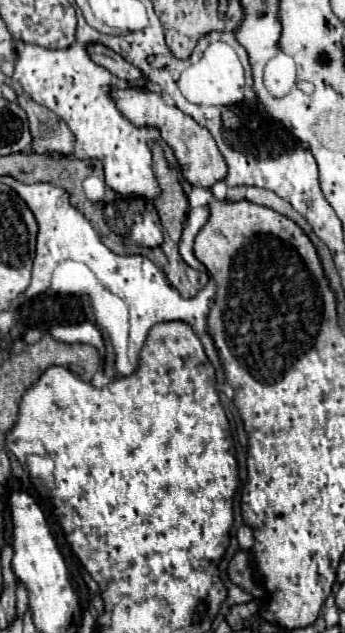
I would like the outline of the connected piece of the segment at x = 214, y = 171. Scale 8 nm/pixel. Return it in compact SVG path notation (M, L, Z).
M125 88L117 90L113 94L117 98L117 106L125 118L129 118L137 126L155 126L161 130L163 140L173 148L175 158L183 170L183 176L189 184L199 186L199 188L211 188L215 182L225 180L227 176L227 162L223 154L219 152L213 136L209 134L207 128L197 124L191 116L185 116L179 108L167 106L157 92L151 92L147 88Z

